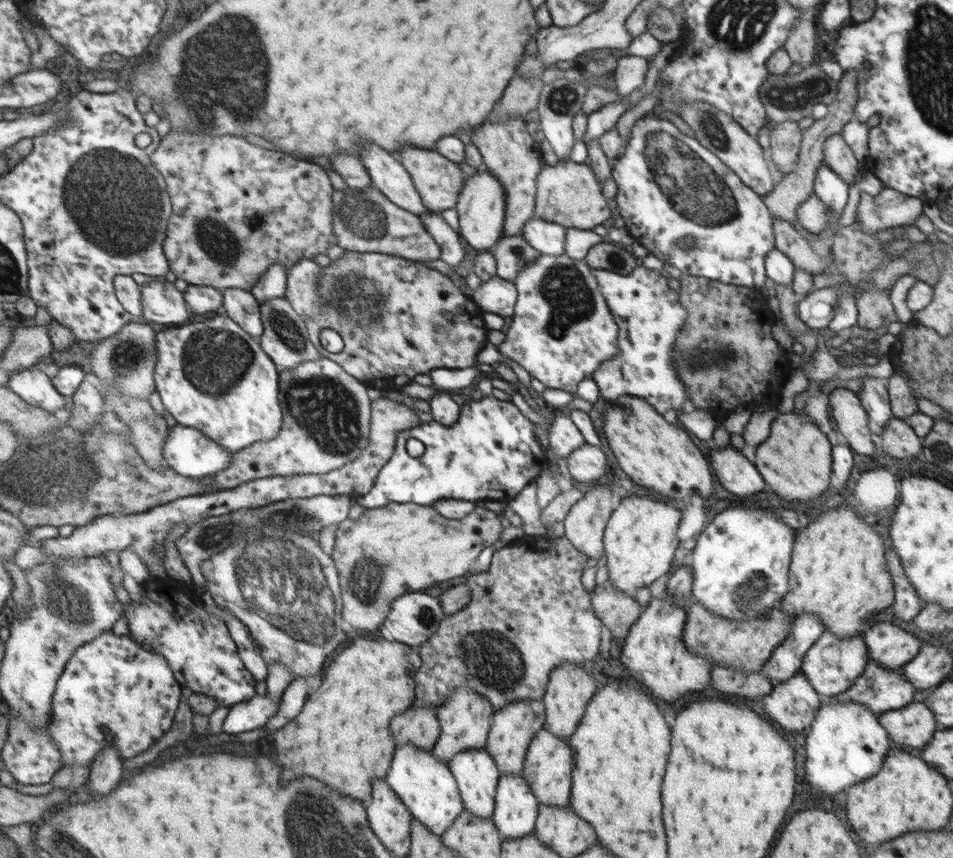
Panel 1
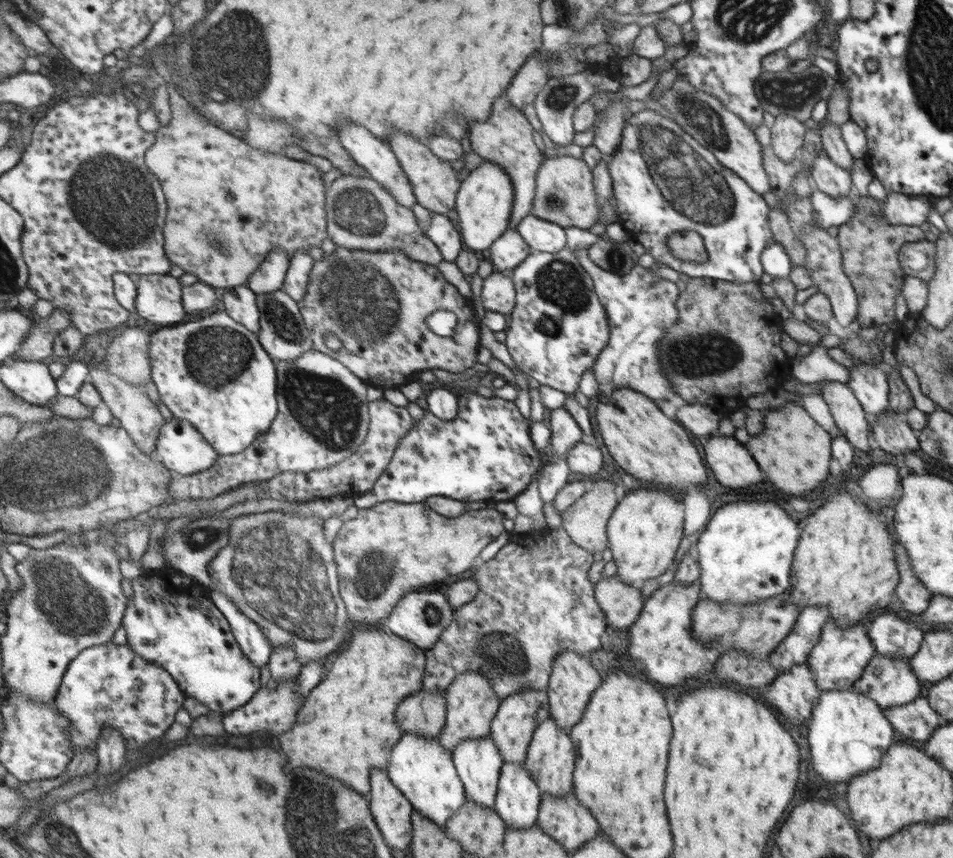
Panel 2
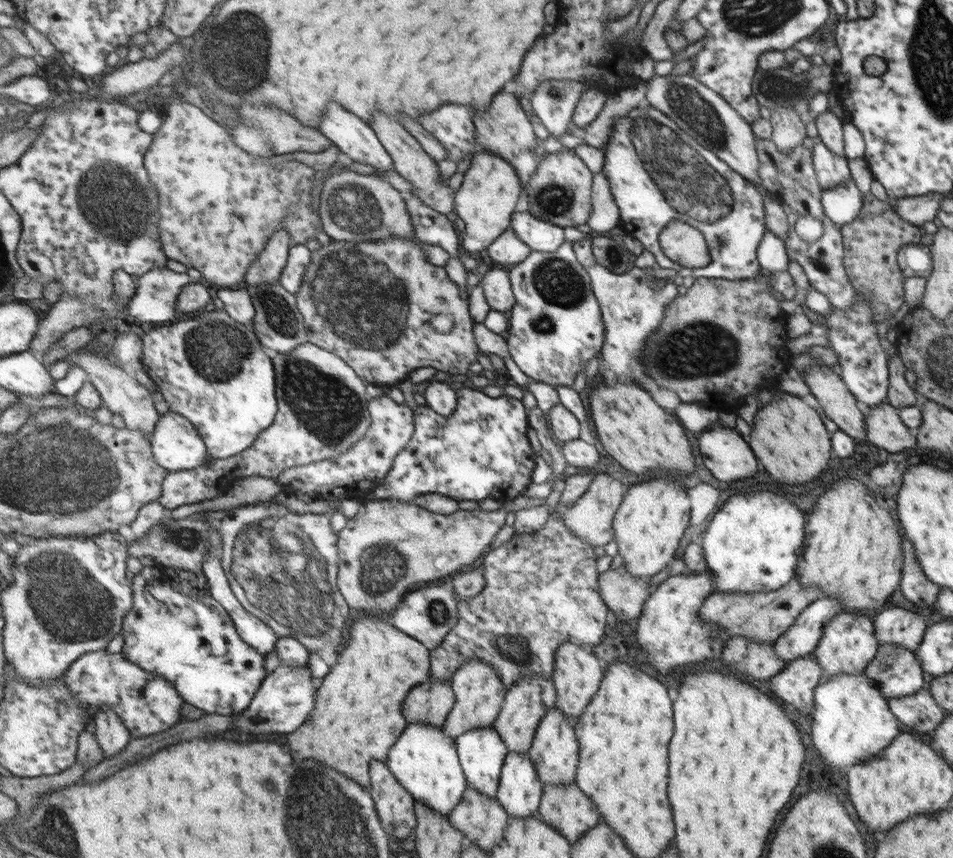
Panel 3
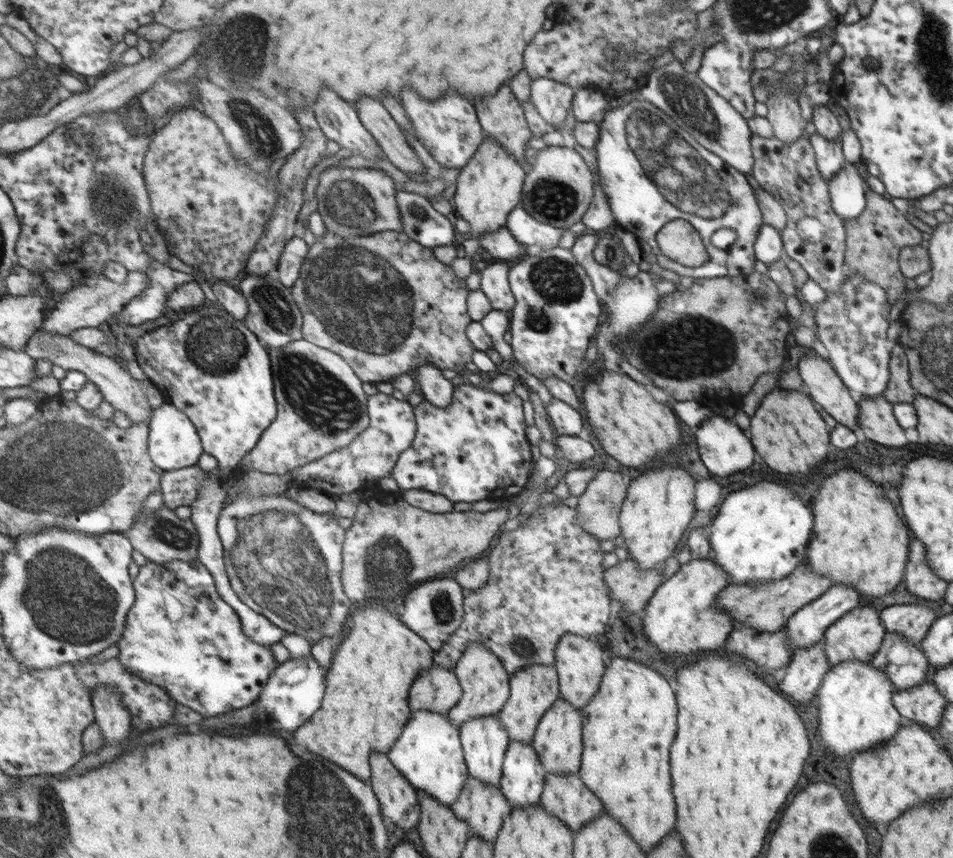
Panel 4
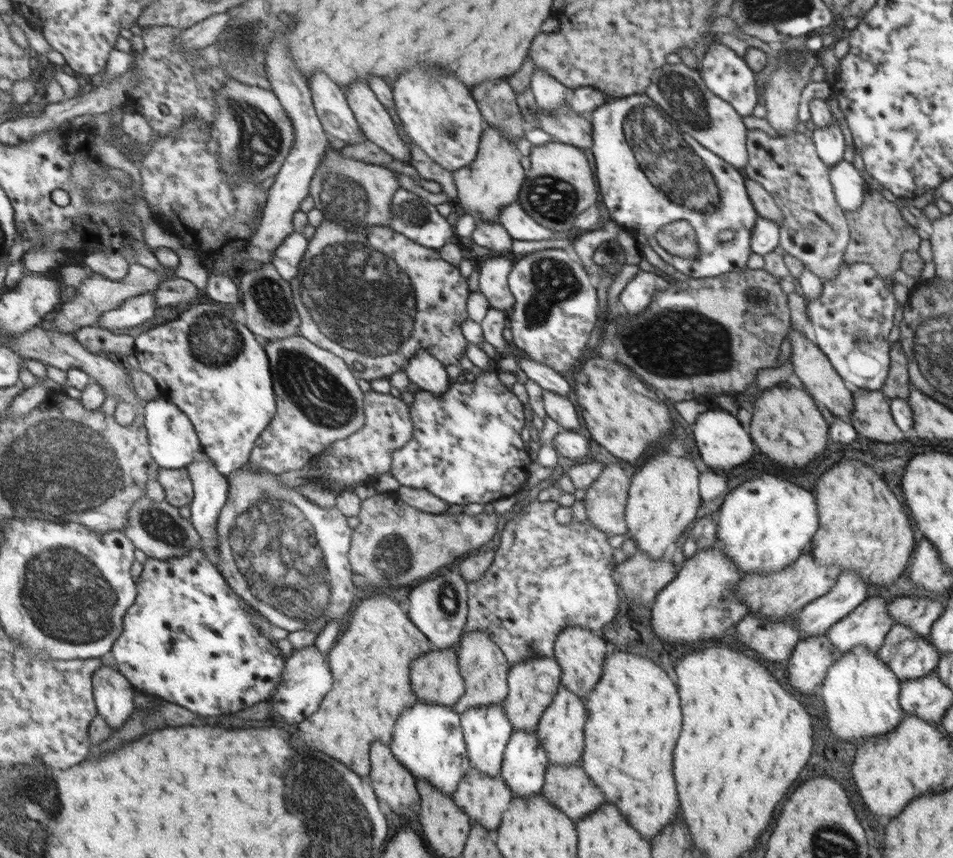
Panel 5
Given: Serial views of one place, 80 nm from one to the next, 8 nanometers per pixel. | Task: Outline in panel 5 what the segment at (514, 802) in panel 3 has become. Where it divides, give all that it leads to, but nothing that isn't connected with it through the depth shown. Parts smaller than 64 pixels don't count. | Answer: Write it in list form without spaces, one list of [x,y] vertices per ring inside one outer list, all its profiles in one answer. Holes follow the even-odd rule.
[[[513,731],[500,771],[513,797],[530,797],[542,790],[547,759],[543,744],[534,732]]]

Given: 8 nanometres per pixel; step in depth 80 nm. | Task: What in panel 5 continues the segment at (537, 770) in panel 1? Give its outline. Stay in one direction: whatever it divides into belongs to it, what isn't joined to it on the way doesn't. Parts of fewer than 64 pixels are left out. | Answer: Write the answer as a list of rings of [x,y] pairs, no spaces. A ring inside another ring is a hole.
[[[558,686],[551,702],[539,717],[534,733],[543,744],[544,751],[552,765],[579,765],[579,756],[583,752],[583,724],[585,710],[579,697],[564,686]]]

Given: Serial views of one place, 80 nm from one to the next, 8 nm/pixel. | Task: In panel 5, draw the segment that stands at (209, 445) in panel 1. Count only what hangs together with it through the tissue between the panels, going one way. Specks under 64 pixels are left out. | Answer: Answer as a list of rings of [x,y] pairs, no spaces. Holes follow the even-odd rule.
[[[163,395],[147,402],[144,416],[148,428],[150,451],[154,459],[160,464],[160,468],[169,470],[187,468],[195,460],[195,457],[203,452],[202,442],[190,416],[187,416],[183,409],[171,400],[167,400]]]

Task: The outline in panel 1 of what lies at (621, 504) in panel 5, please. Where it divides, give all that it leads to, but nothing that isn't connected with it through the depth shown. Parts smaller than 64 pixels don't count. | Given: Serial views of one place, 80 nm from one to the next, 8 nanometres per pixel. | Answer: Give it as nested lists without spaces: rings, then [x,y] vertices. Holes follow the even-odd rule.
[[[592,486],[585,489],[582,497],[575,504],[571,505],[571,508],[569,508],[562,520],[564,526],[563,536],[576,549],[579,549],[579,552],[598,560],[604,555],[602,538],[607,519],[610,517],[612,510],[609,488],[605,488],[605,486]]]

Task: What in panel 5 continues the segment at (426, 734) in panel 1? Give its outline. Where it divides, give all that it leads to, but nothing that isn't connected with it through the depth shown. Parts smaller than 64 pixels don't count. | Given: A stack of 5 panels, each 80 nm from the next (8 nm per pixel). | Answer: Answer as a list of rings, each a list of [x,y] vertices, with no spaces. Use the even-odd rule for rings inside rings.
[[[432,647],[427,654],[414,658],[410,663],[411,680],[415,680],[416,702],[451,707],[465,694],[465,681],[458,668],[457,649]]]

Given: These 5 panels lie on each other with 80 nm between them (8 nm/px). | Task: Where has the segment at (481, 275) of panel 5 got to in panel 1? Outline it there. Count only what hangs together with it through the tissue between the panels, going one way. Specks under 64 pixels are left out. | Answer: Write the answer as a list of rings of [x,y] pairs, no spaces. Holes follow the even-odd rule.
[[[493,275],[472,289],[472,299],[484,312],[497,313],[501,318],[511,316],[516,301],[516,288],[511,281]]]

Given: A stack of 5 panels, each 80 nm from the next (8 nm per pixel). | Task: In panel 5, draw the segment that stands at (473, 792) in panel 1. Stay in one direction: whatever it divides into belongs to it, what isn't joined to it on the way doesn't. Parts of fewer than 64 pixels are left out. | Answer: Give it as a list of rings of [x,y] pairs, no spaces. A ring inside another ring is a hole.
[[[502,703],[484,707],[469,707],[458,717],[470,765],[487,776],[499,775],[502,759],[505,757],[506,744],[513,734],[513,728],[508,716],[504,713]]]

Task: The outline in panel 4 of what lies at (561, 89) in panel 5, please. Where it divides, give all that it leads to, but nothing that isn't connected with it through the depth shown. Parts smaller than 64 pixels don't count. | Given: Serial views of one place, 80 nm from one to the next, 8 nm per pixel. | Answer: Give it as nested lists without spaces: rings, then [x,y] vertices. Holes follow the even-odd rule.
[[[536,78],[530,81],[530,101],[550,130],[561,130],[574,94],[575,89],[553,79]]]

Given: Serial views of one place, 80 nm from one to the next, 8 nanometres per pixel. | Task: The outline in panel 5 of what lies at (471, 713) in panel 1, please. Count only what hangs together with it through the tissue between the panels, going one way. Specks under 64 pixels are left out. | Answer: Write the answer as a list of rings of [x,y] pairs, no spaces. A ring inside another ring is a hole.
[[[477,629],[462,633],[456,649],[459,673],[465,681],[465,694],[452,706],[458,716],[469,707],[484,707],[501,703],[506,698],[509,690],[506,676],[509,674],[511,665],[502,650],[490,639],[485,631]]]

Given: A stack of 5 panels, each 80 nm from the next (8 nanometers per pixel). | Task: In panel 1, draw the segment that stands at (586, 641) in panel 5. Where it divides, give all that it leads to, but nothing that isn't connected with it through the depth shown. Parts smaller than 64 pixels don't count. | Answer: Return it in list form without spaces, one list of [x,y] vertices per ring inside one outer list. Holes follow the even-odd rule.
[[[561,663],[555,667],[550,672],[546,690],[541,698],[546,708],[546,720],[543,727],[549,729],[556,737],[568,741],[577,723],[581,720],[585,704],[589,702],[594,692],[595,682],[591,674],[587,674],[587,669],[569,663]]]

